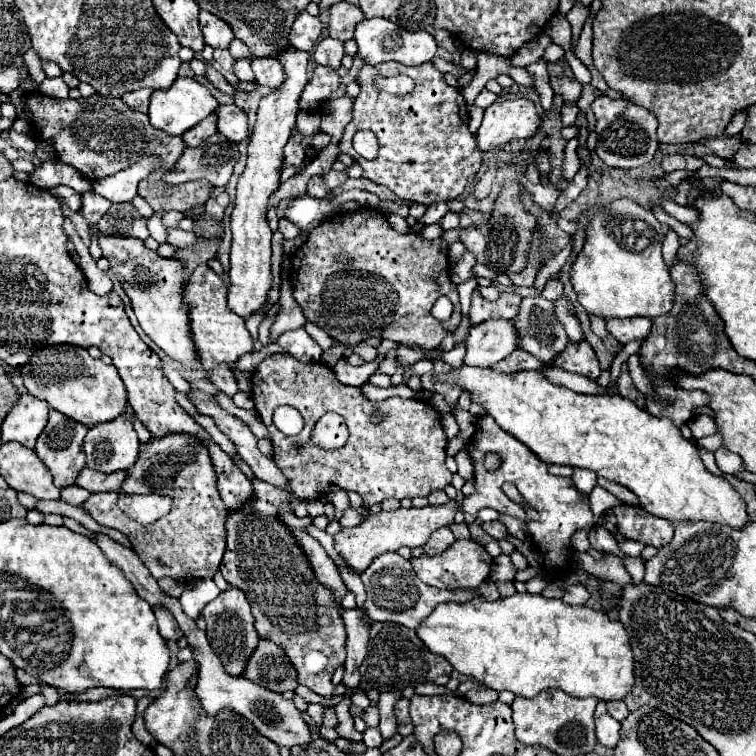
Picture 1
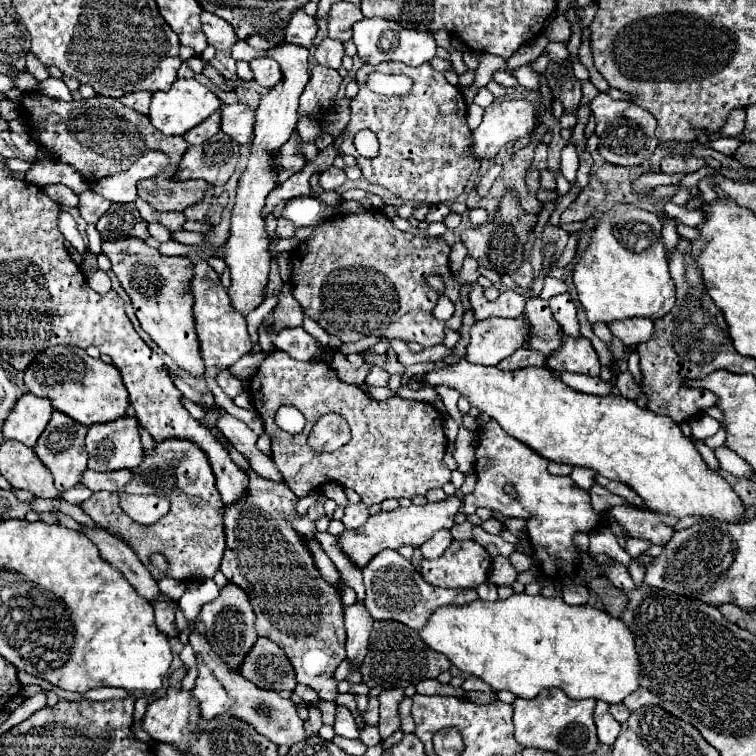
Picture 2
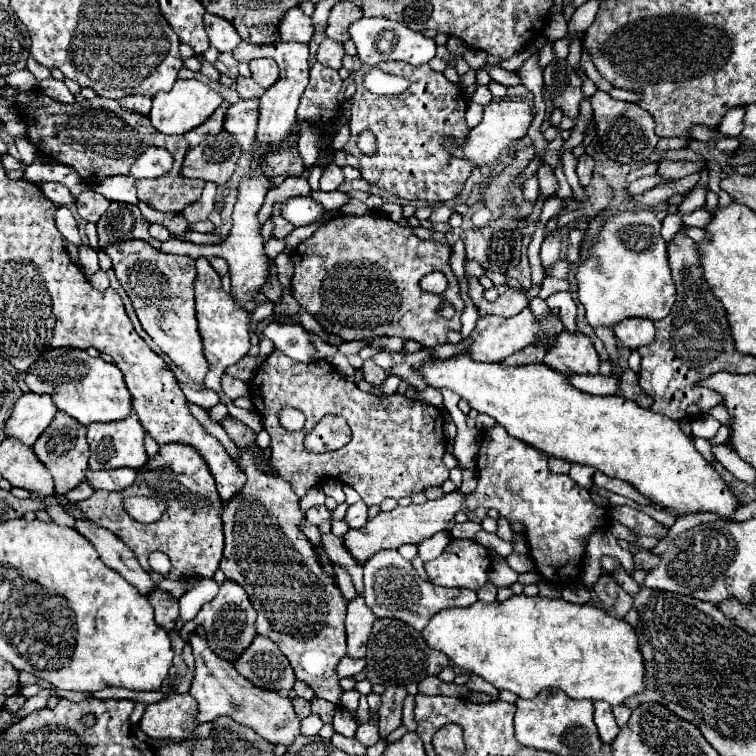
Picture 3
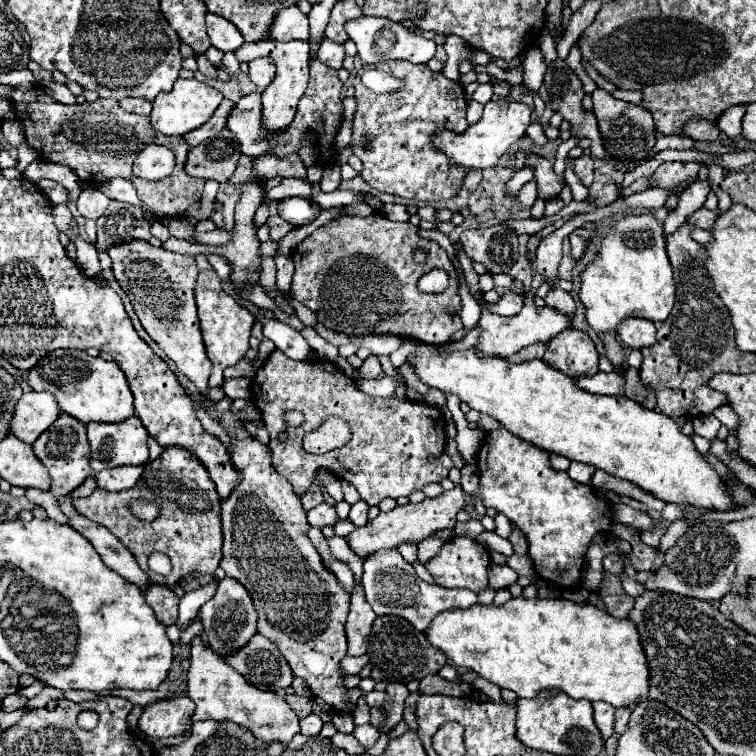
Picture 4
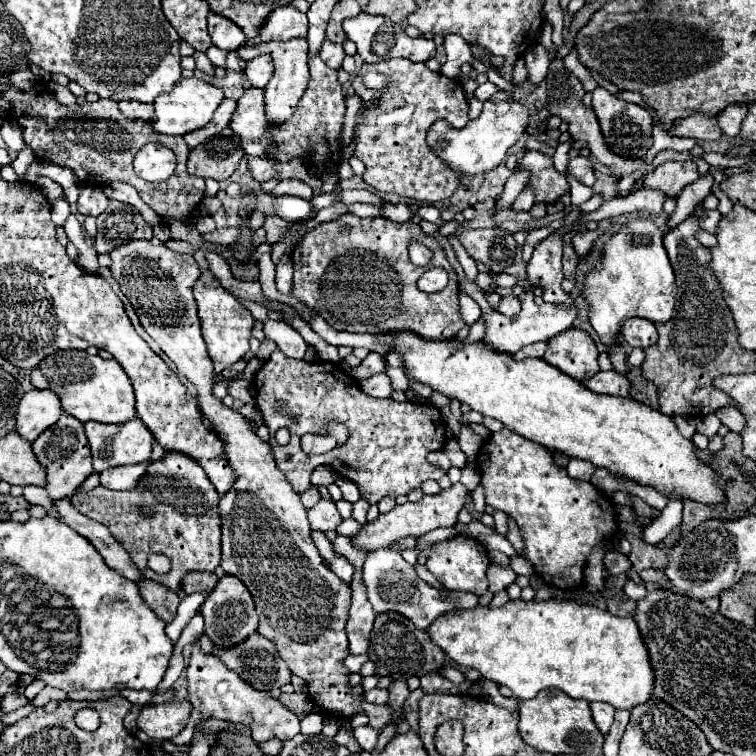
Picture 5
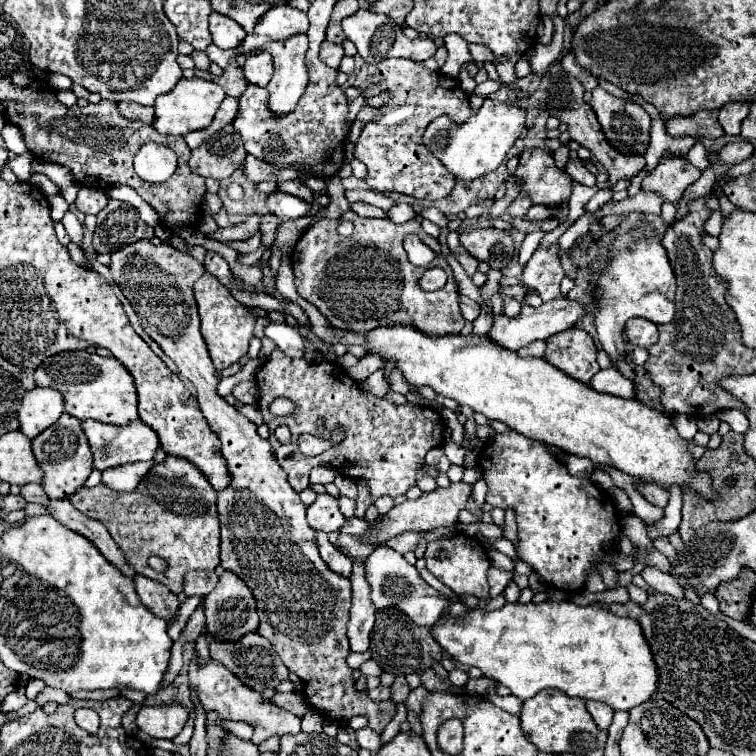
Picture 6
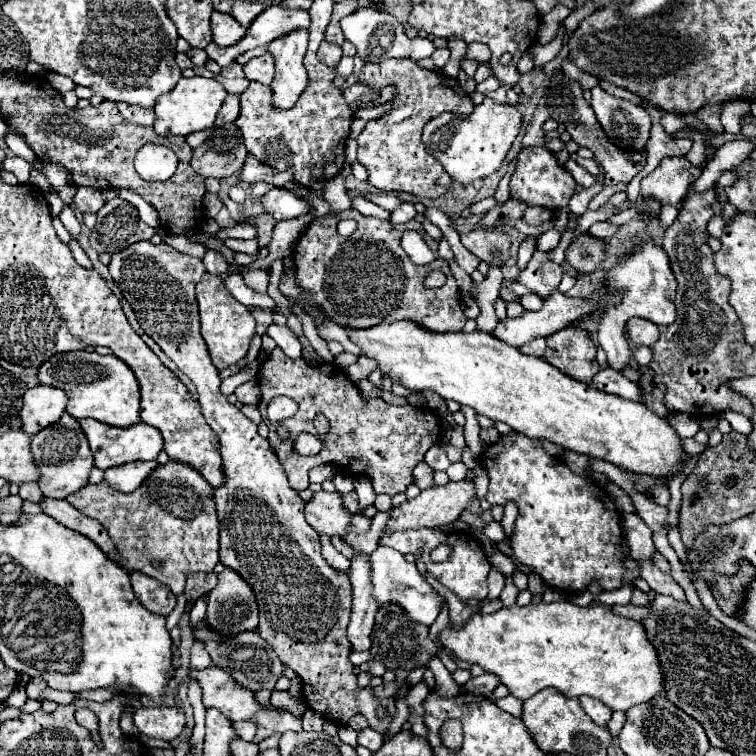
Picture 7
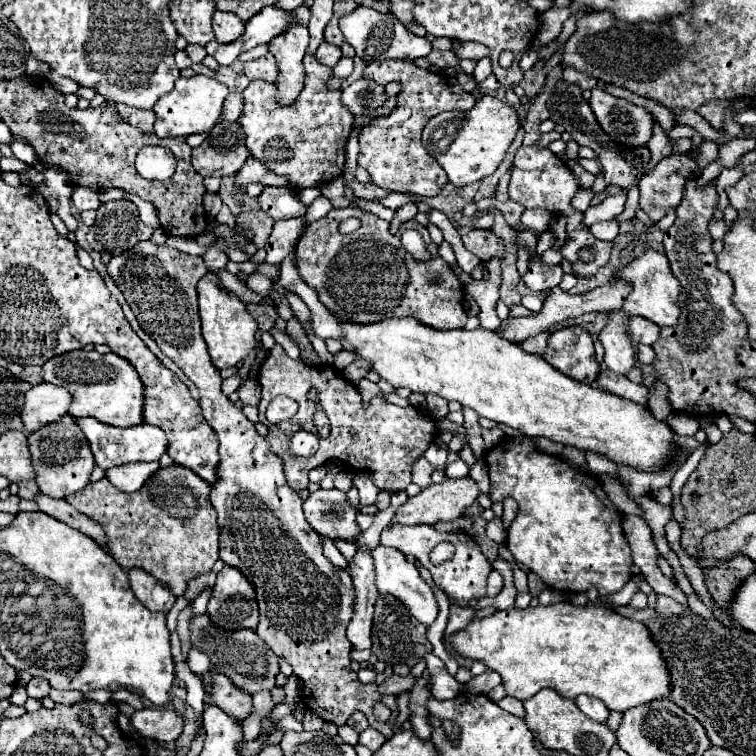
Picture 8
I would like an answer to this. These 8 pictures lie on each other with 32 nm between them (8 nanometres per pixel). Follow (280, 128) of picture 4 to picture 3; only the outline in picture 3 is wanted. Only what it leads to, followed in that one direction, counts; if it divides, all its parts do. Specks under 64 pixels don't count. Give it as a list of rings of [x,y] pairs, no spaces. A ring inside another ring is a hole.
[[[246,42],[238,44],[238,48],[232,52],[232,56],[238,62],[250,62],[258,56],[268,56],[272,60],[278,62],[280,68],[280,80],[268,88],[264,92],[264,96],[260,98],[260,110],[258,110],[258,128],[256,128],[256,146],[264,144],[264,146],[278,146],[284,140],[288,140],[288,136],[292,134],[292,128],[296,124],[296,108],[298,108],[298,100],[308,84],[308,46],[306,44],[296,44],[296,42],[276,42],[264,48],[256,48],[256,46],[248,46]]]

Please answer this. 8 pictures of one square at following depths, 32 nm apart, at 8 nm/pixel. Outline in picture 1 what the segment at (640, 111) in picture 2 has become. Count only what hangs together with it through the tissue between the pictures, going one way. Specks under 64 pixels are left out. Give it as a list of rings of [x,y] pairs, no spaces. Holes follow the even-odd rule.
[[[598,96],[592,102],[592,112],[596,114],[596,134],[598,134],[598,144],[596,144],[596,154],[598,158],[610,166],[610,168],[636,168],[648,164],[656,150],[658,150],[658,140],[656,140],[656,128],[658,120],[652,112],[646,108],[630,102],[630,100],[612,100],[608,96]]]

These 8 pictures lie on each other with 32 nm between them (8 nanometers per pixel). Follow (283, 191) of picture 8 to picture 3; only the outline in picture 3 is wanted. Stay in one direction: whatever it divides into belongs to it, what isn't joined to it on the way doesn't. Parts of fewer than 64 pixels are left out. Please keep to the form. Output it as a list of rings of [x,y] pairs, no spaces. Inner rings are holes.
[[[306,196],[306,198],[286,200],[282,204],[280,212],[294,226],[308,226],[308,224],[318,222],[324,216],[324,212],[328,212],[328,210],[322,204],[318,204],[316,200],[312,200],[310,196]]]

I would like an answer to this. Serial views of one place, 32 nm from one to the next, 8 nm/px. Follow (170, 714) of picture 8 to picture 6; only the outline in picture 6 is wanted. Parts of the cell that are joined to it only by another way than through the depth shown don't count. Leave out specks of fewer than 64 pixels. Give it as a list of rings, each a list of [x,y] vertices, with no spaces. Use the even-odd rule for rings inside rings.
[[[158,704],[158,706],[142,706],[136,718],[136,724],[142,732],[152,738],[174,738],[180,734],[188,720],[188,708],[174,704]]]

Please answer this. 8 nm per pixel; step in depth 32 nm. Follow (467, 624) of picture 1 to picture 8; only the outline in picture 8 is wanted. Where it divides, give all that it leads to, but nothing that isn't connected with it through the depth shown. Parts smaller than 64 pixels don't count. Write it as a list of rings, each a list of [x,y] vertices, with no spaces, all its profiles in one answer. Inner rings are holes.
[[[558,602],[550,606],[528,606],[524,610],[498,610],[484,618],[472,618],[464,630],[444,636],[444,640],[460,656],[480,660],[488,670],[498,672],[508,696],[514,696],[522,702],[542,688],[554,688],[564,698],[588,694],[602,700],[610,710],[626,712],[628,708],[652,702],[658,696],[666,698],[670,688],[668,670],[664,668],[664,660],[660,660],[660,650],[656,650],[656,644],[652,644],[652,638],[648,638],[648,628],[644,628],[642,622],[624,618],[612,608],[600,604],[574,606],[570,602]]]

